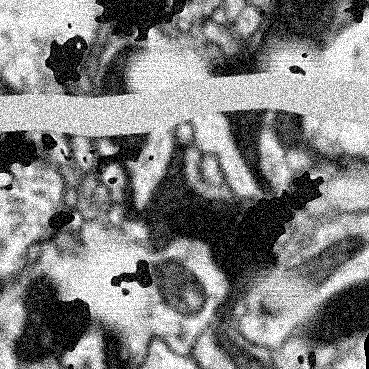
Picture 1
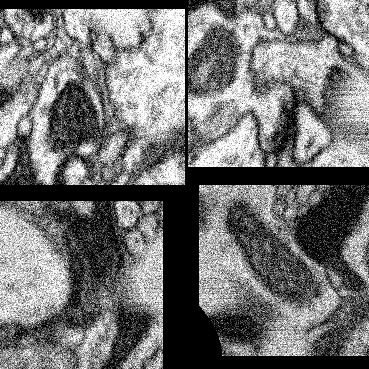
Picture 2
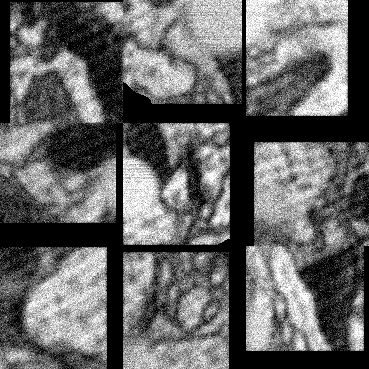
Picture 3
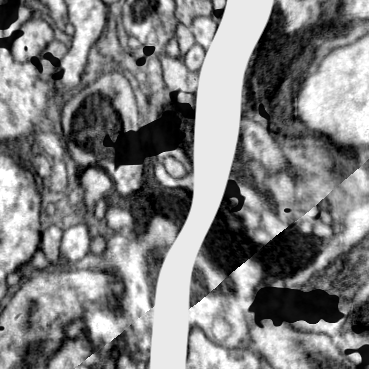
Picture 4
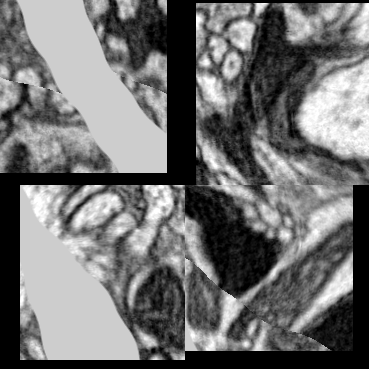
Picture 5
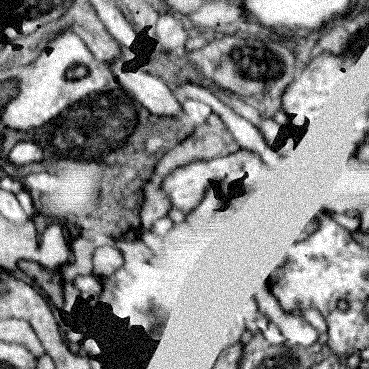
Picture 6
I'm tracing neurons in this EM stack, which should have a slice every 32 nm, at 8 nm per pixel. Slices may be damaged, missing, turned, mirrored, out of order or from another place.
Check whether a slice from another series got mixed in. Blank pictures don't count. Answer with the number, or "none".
6

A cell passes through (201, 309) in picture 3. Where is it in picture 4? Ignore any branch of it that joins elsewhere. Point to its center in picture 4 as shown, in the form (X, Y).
(76, 241)

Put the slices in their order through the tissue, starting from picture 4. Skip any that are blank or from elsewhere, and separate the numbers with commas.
4, 5, 2, 1, 3

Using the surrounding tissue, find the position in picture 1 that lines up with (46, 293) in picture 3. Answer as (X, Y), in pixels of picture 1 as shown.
(345, 47)

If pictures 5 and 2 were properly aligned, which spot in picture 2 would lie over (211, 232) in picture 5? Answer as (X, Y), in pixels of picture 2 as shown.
(357, 205)

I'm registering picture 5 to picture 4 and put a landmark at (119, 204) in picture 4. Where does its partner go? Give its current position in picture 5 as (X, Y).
(118, 33)

